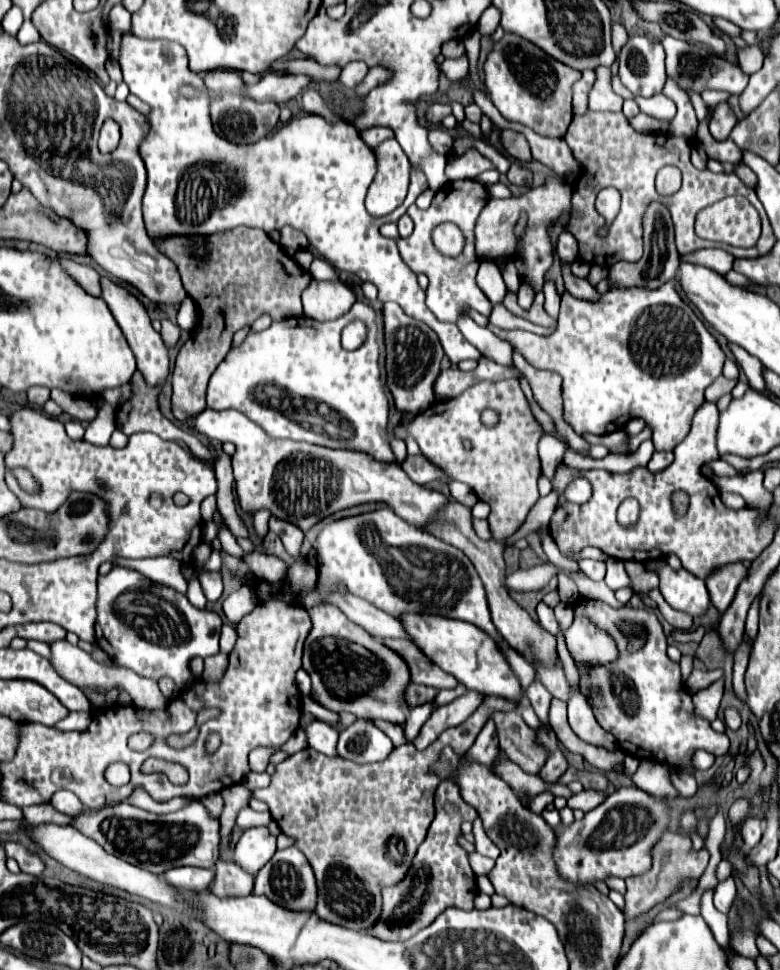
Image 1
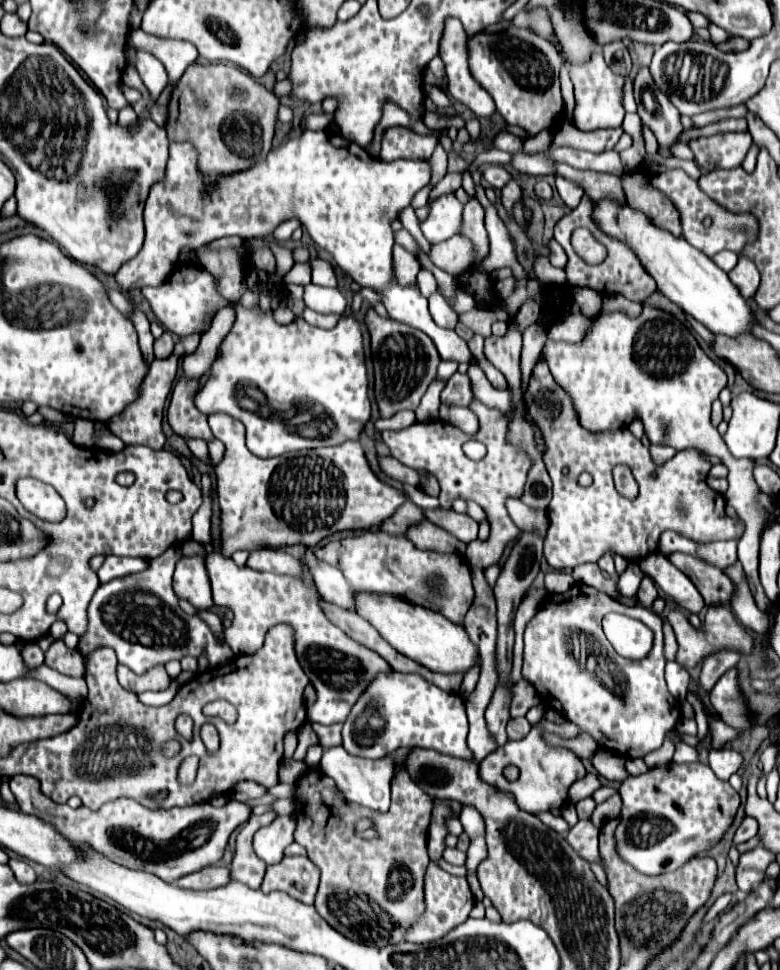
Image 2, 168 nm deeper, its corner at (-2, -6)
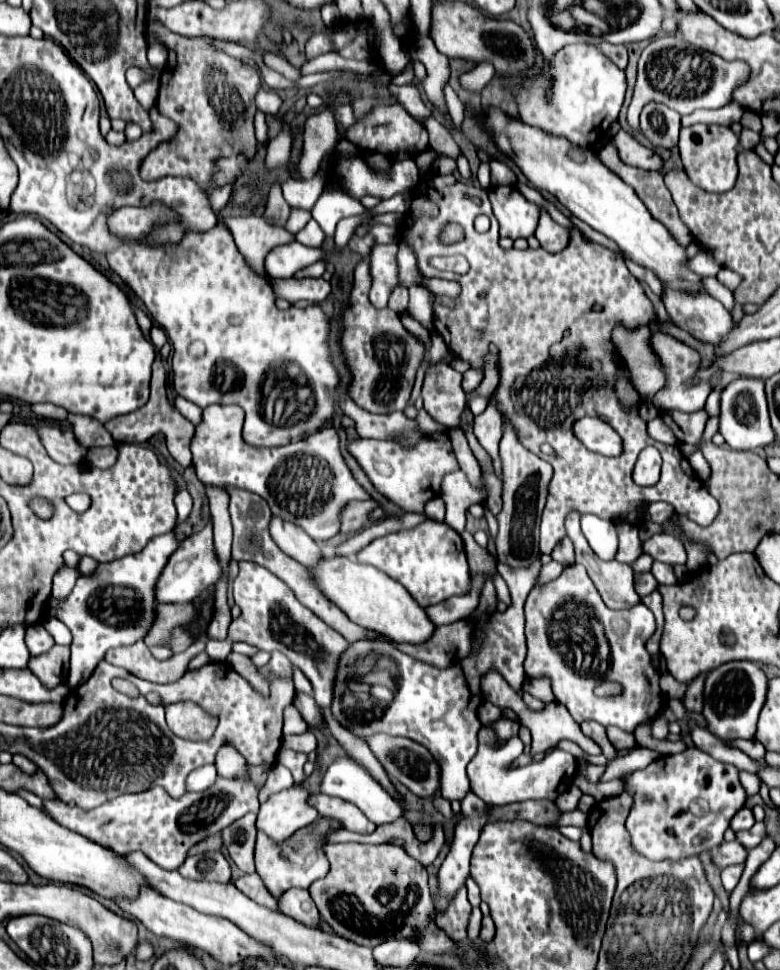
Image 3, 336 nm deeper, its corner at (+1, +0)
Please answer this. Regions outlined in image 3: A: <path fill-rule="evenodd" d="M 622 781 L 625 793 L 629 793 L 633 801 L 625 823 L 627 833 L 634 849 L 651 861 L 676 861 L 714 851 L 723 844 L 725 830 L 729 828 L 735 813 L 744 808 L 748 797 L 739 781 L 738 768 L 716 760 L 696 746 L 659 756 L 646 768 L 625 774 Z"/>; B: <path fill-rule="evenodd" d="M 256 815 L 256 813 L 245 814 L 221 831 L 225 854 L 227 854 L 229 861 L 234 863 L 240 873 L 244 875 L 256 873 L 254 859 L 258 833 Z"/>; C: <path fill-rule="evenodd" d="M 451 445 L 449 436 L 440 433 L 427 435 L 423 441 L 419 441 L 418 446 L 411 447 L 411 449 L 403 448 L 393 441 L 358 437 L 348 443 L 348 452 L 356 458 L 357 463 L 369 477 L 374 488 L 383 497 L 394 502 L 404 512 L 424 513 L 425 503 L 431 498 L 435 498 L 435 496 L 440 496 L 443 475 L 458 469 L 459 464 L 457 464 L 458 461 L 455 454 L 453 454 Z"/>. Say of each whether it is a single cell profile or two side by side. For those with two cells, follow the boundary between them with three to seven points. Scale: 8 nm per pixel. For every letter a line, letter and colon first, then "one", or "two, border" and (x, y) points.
A: one
B: one
C: one

